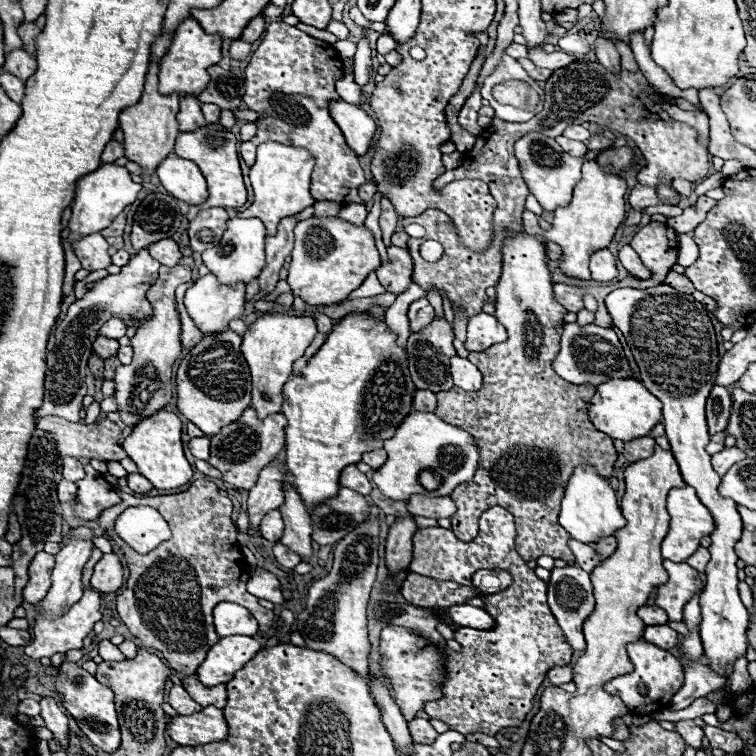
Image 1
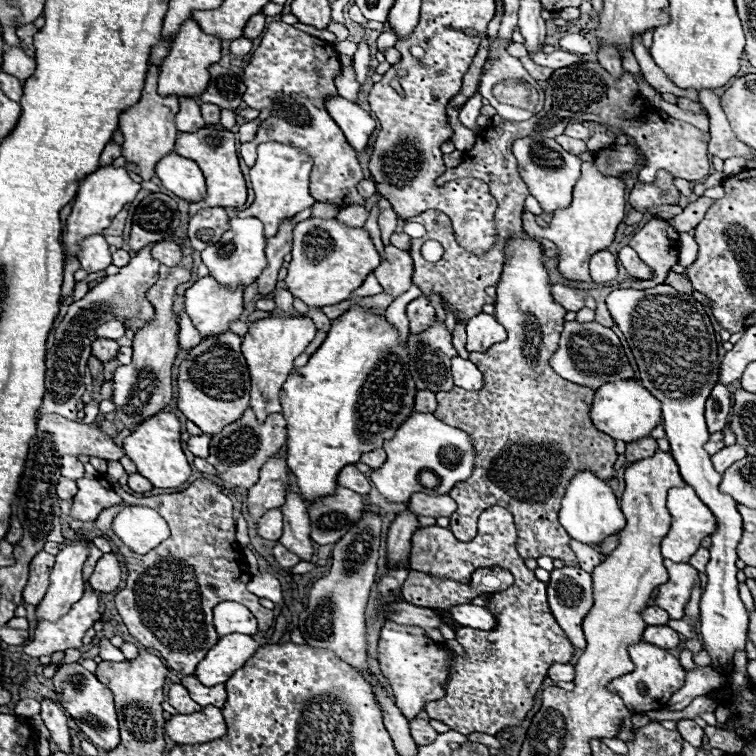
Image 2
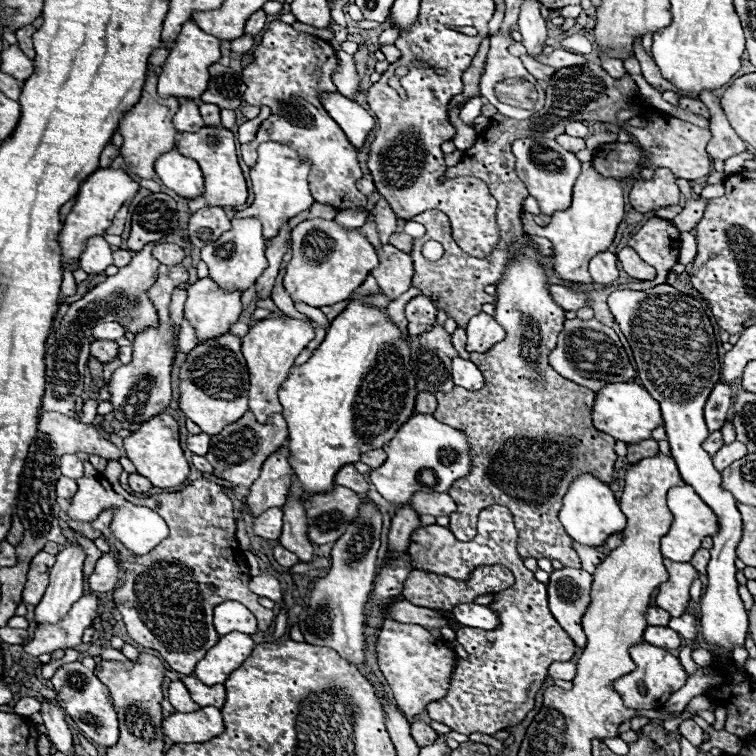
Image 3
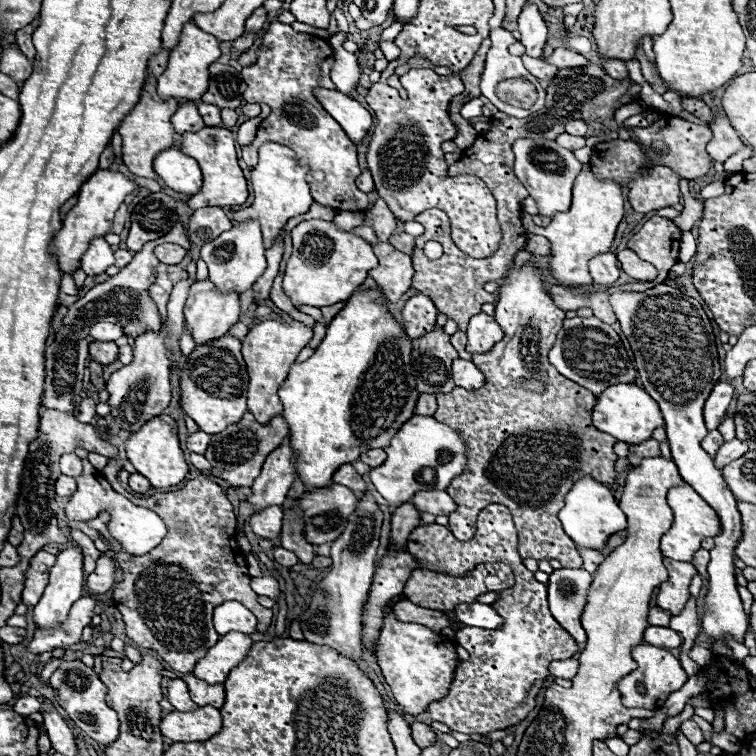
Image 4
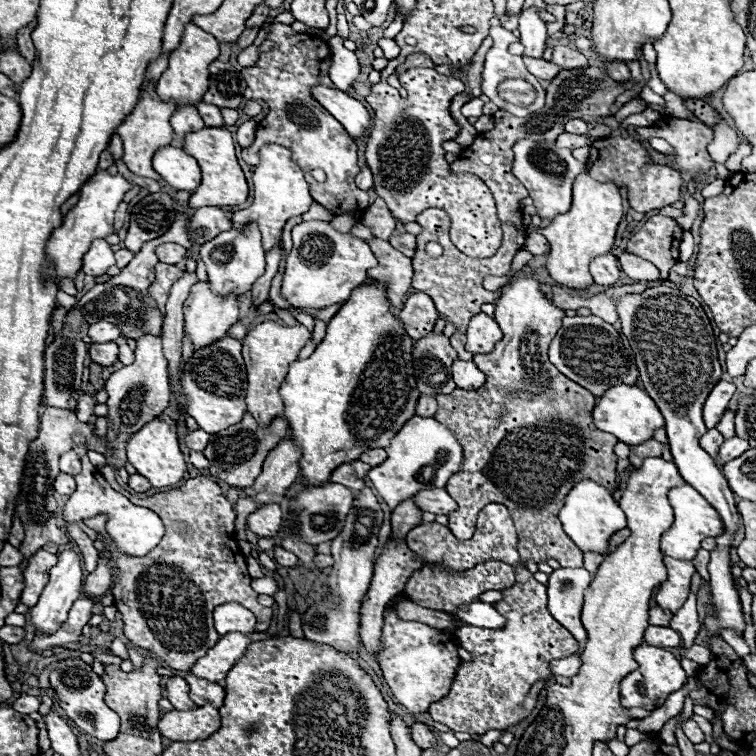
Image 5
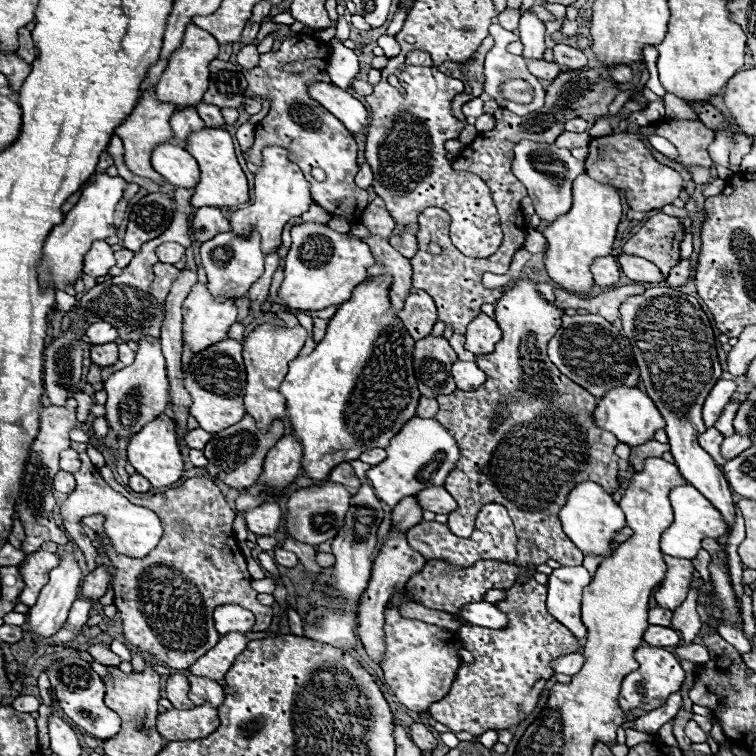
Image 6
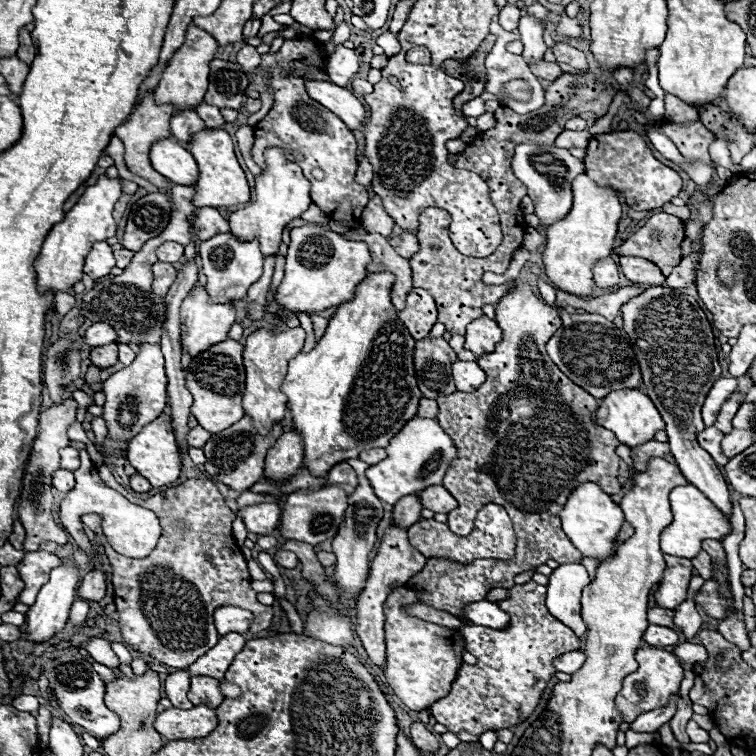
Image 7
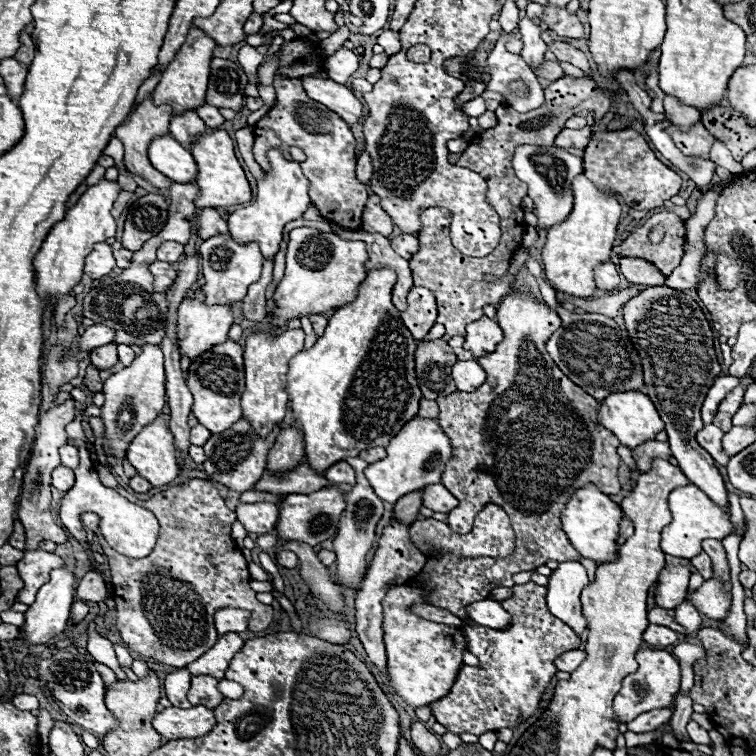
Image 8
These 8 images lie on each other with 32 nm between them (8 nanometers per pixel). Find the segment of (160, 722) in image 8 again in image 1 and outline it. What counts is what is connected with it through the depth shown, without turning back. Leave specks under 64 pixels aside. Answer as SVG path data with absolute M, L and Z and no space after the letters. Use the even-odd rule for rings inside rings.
M206 706L202 712L190 716L174 716L168 722L166 732L182 746L202 746L208 742L224 740L228 736L228 724L220 708Z

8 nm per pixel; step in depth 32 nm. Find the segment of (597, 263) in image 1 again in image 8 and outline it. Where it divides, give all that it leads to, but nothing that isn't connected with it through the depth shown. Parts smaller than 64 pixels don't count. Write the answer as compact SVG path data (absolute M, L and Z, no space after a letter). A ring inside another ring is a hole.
M612 262L600 264L594 272L596 272L596 286L600 290L616 290L618 288L620 276L618 276L618 270Z

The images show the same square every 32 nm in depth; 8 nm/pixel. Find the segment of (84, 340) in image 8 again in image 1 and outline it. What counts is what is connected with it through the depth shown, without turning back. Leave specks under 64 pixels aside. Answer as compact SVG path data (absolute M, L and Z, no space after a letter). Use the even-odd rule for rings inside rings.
M112 318L112 320L108 320L100 330L98 330L98 334L100 336L112 336L112 340L118 340L118 338L122 338L124 334L126 334L126 322L124 320L120 320L120 318Z

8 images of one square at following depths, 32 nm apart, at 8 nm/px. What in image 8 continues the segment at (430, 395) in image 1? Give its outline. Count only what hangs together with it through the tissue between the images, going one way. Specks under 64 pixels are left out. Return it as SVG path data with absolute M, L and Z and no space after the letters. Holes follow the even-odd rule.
M420 400L420 410L418 410L420 418L428 418L428 420L438 420L438 404L434 400Z

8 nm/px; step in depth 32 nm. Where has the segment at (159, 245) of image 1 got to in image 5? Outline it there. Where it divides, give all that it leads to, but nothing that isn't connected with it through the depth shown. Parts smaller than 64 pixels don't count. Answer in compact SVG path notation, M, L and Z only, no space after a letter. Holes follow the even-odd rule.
M166 242L166 244L160 244L156 248L156 256L160 262L164 264L178 264L184 256L186 256L186 248L182 248L180 244L172 244L172 242Z

